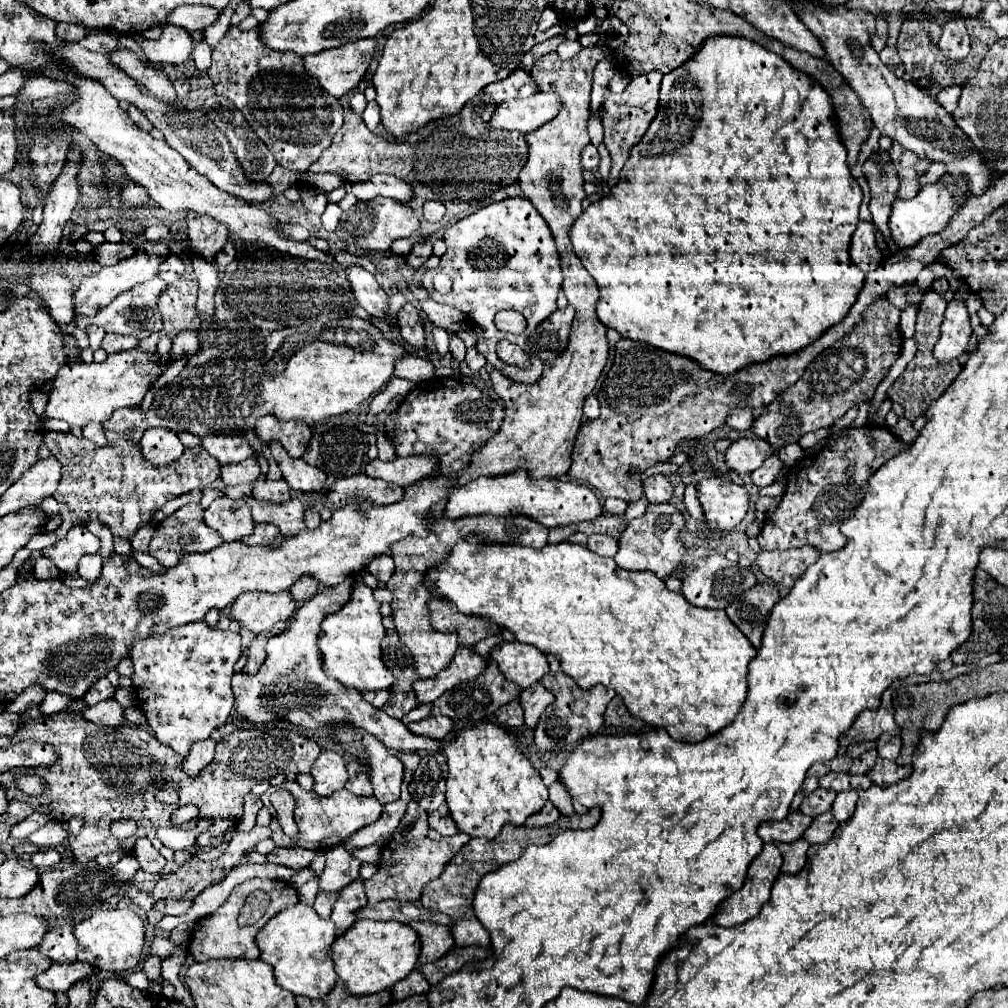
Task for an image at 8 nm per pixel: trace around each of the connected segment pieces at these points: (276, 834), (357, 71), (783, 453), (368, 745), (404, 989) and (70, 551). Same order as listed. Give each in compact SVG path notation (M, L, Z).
M273 816L273 822L271 822L271 832L273 832L273 836L271 836L271 838L273 838L275 846L289 846L289 844L291 844L291 838L283 834L283 830L281 830L279 822L277 822L277 816Z
M363 38L363 40L357 40L357 42L349 42L345 46L339 46L339 48L331 48L331 50L323 50L319 54L309 54L303 58L303 66L307 70L309 76L313 76L319 86L335 96L335 98L343 98L347 92L351 92L359 82L361 78L365 76L369 64L371 64L371 58L373 58L373 52L375 52L375 40L373 38Z
M794 442L781 448L778 451L777 456L783 463L791 467L797 464L799 460L802 460L805 457L805 454L798 442Z
M337 726L335 734L349 754L369 764L369 770L373 770L371 780L375 798L381 804L399 800L399 790L403 782L403 762L397 756L389 754L389 750L365 730L355 730L353 726Z
M413 970L409 974L409 978L403 978L403 982L399 982L391 988L391 994L395 1000L401 1000L401 998L415 996L415 994L425 994L427 988L431 988L429 982L419 974L419 970Z
M73 526L65 540L55 542L53 546L43 550L43 556L49 558L59 572L73 574L77 572L77 562L85 554L95 554L99 550L101 540L93 536L87 526Z

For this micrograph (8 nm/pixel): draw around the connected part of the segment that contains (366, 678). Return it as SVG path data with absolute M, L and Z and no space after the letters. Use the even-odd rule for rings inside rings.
M355 576L349 602L341 610L327 614L321 624L321 630L325 632L319 640L319 648L323 654L323 670L347 688L355 688L361 692L389 690L395 682L391 670L387 670L387 666L381 660L379 644L385 638L385 626L379 608L381 602L373 598L373 590L363 582L361 576Z

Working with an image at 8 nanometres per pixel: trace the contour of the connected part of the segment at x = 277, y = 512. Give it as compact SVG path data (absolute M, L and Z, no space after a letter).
M245 496L243 502L249 504L255 522L271 522L271 524L279 526L279 530L285 538L291 536L291 534L297 534L299 530L305 528L303 504L299 500L273 504L273 502L257 500L253 496Z

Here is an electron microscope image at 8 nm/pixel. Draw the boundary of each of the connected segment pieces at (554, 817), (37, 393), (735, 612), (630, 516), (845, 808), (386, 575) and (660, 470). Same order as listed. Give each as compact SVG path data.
M547 801L541 812L530 816L526 820L525 826L530 828L539 828L554 824L558 820L559 816L559 810L557 810L557 808L550 801Z
M31 390L29 400L31 400L31 406L33 406L35 414L39 418L43 418L43 410L45 410L45 404L47 404L47 394L43 390Z
M765 582L743 592L725 608L725 612L731 618L731 622L747 636L747 640L755 648L759 648L763 630L767 626L767 618L777 602L779 590L773 584Z
M643 498L643 500L639 500L639 502L635 502L635 504L629 504L629 508L627 508L627 512L623 514L623 520L629 524L631 520L635 520L635 518L639 518L639 516L643 516L645 514L645 508L647 508L647 500Z
M839 792L835 802L833 802L833 816L837 822L845 822L851 818L851 814L855 812L855 804L857 804L857 792Z
M383 554L383 558L373 558L367 566L367 570L381 582L387 582L393 574L393 560L389 558L389 554Z
M659 463L655 466L652 466L650 468L648 468L647 470L645 470L642 474L641 474L641 480L645 480L645 478L655 475L655 474L663 474L663 475L667 475L670 473L674 473L679 469L680 466L676 465L676 464L671 464L671 463Z

